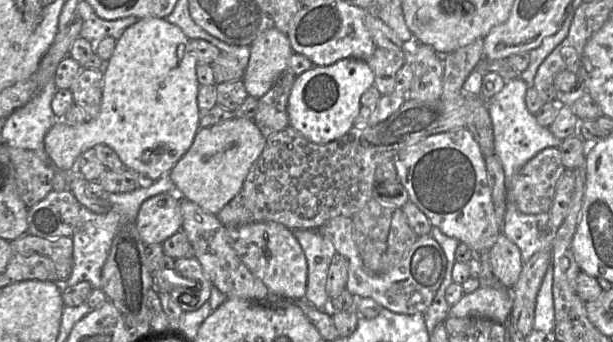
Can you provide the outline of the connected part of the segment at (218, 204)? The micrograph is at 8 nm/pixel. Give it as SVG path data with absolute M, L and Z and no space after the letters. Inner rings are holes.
M234 117L200 128L190 149L170 170L168 176L179 197L195 203L209 214L217 215L239 193L265 145L266 138L254 120Z

